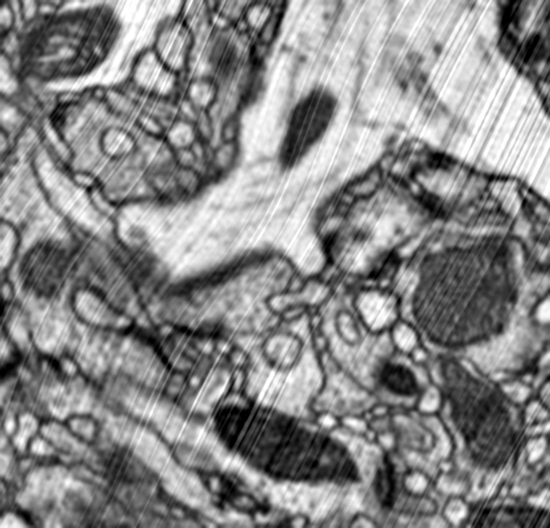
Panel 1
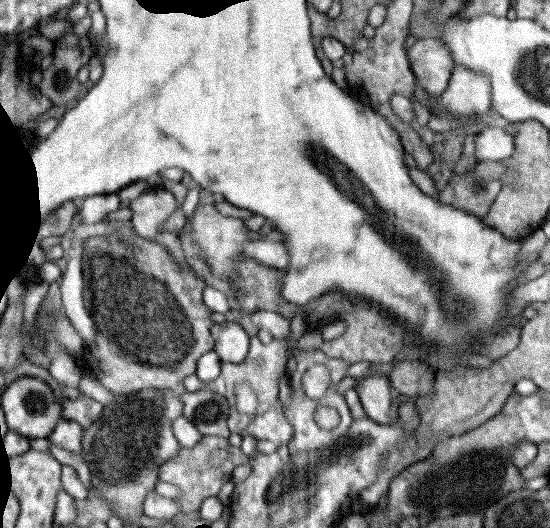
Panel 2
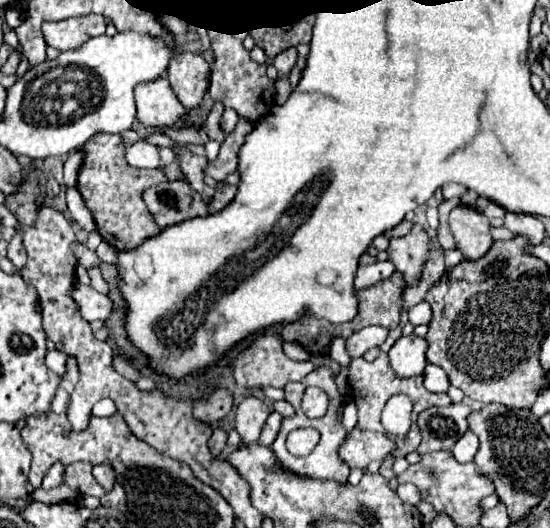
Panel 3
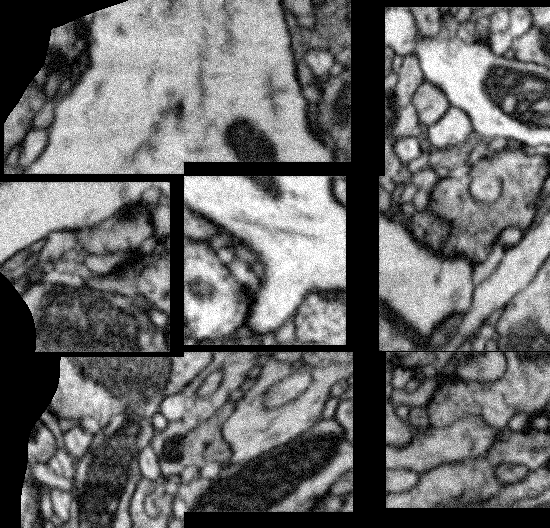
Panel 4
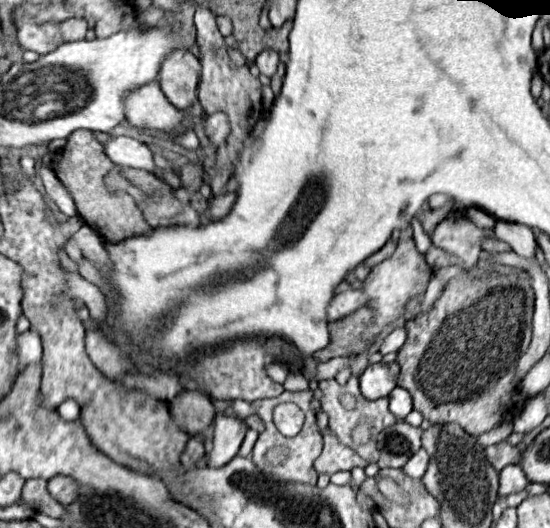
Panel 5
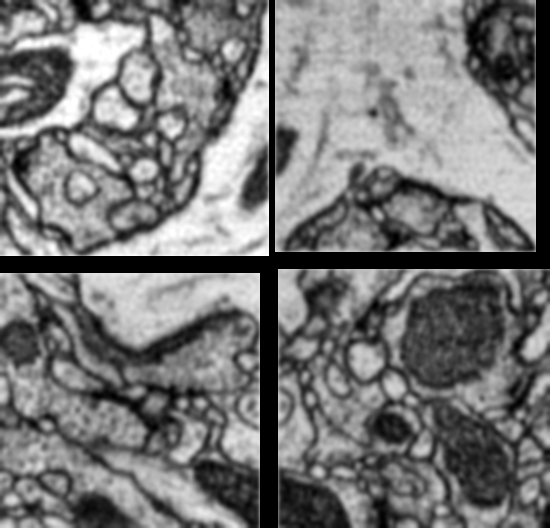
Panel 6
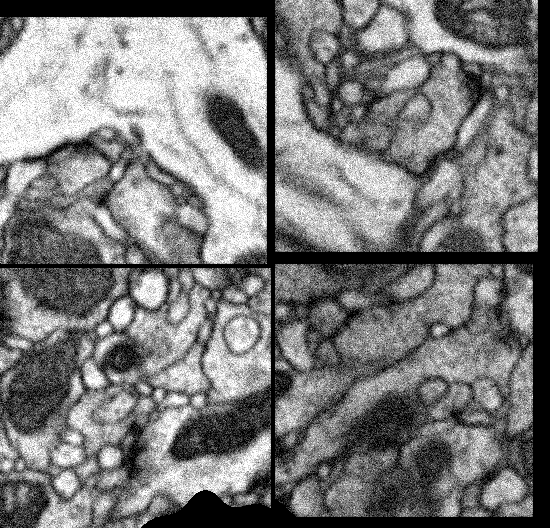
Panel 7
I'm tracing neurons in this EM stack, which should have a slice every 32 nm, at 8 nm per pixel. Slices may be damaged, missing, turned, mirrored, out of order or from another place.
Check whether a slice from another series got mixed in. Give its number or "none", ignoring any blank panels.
none

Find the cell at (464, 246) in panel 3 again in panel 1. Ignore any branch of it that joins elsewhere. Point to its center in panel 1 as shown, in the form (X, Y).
(445, 180)

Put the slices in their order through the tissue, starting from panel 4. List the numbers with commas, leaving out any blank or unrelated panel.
4, 1, 6, 7, 5, 2, 3

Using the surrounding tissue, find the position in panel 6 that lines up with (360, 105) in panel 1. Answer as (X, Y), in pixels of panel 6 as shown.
(328, 137)

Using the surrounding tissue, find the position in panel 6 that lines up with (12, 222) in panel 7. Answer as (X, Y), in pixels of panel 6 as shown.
(499, 280)

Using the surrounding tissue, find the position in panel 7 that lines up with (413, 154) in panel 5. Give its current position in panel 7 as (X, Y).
(128, 86)

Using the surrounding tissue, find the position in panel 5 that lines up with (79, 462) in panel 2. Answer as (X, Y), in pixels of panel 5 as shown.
(500, 503)

